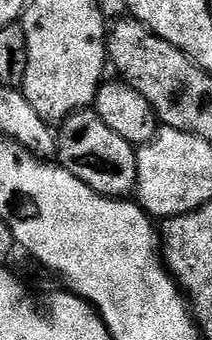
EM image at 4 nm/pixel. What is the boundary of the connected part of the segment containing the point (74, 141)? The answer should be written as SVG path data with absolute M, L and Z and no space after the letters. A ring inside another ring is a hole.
M93 109L74 113L60 124L56 134L56 156L62 168L68 169L73 176L81 179L81 183L85 183L90 189L100 193L102 197L126 198L137 183L136 158L138 152L136 148L117 135L115 131L109 129Z

